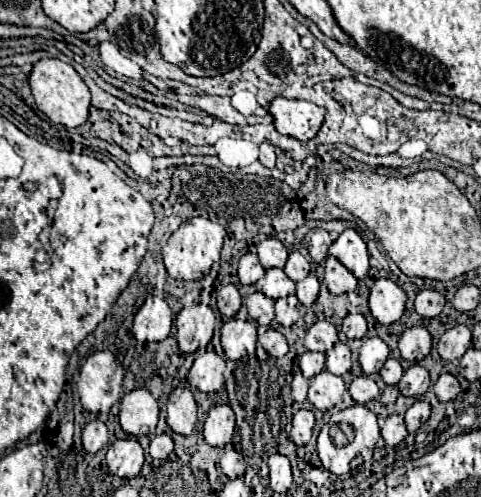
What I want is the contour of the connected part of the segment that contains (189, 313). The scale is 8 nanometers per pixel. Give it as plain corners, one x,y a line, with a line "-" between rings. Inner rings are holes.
195,304
183,308
177,314
177,344
183,354
193,354
205,350
211,342
215,328
215,314
207,304

